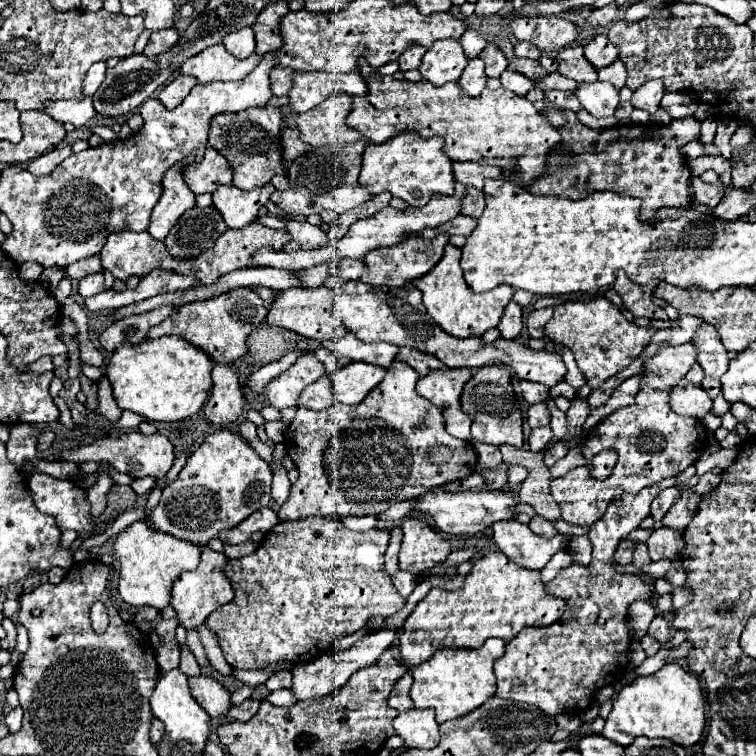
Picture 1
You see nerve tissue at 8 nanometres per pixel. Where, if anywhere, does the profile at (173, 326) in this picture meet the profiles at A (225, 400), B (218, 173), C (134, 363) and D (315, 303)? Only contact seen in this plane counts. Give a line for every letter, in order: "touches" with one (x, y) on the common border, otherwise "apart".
A: touches (226, 364)
B: apart
C: touches (187, 342)
D: touches (267, 313)

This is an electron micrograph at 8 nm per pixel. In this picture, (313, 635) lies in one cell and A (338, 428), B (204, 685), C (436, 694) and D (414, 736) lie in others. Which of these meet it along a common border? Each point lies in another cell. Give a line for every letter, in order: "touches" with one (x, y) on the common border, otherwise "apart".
A: touches (305, 516)
B: apart
C: apart
D: apart

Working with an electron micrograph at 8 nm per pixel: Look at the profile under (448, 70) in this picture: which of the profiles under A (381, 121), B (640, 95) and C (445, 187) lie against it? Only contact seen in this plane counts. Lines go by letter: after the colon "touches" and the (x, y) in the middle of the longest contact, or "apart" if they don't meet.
A: touches (439, 85)
B: apart
C: apart

